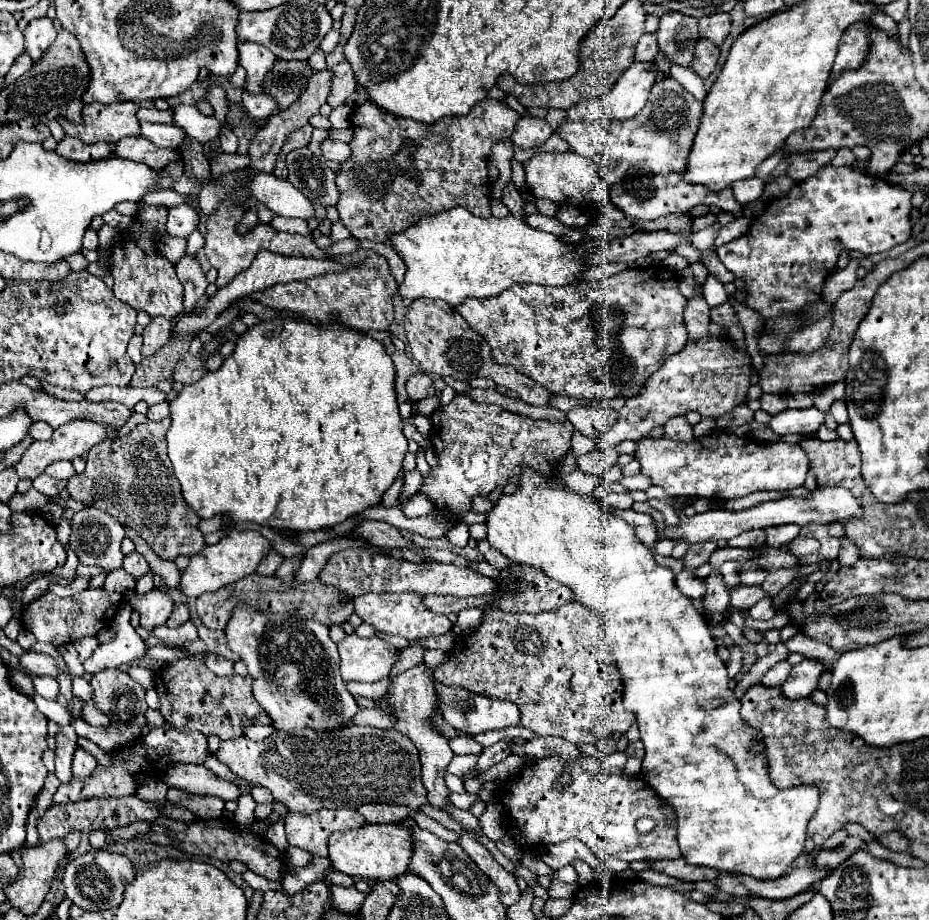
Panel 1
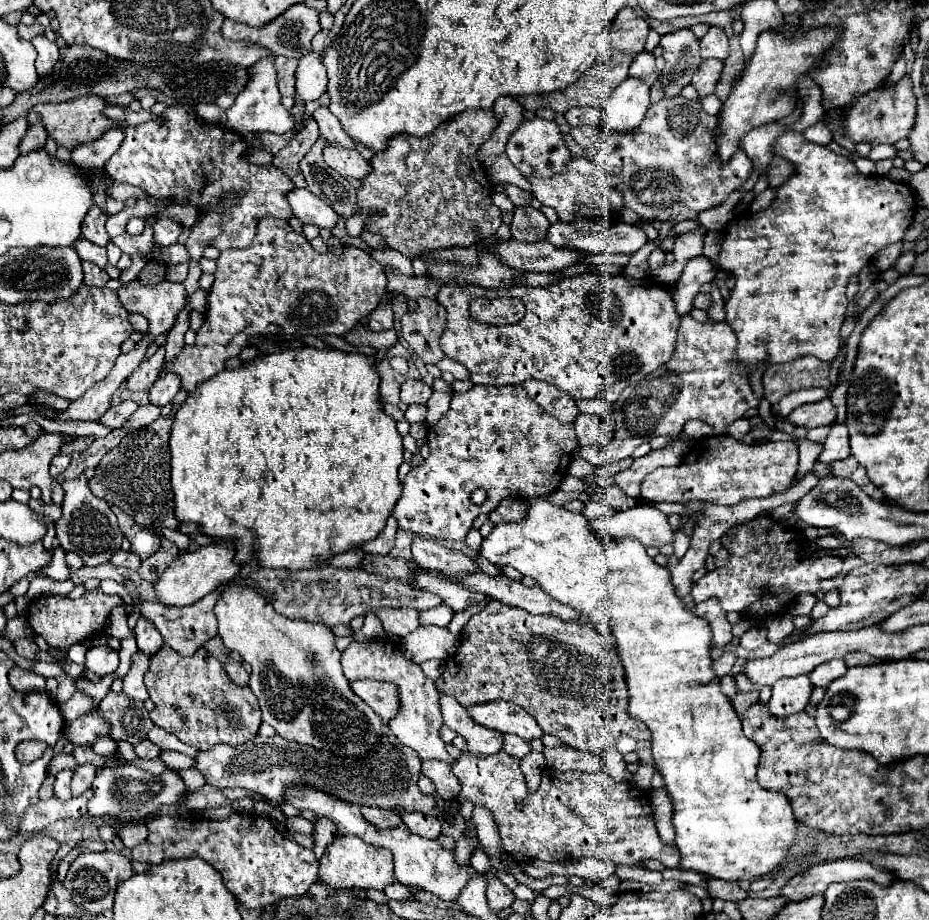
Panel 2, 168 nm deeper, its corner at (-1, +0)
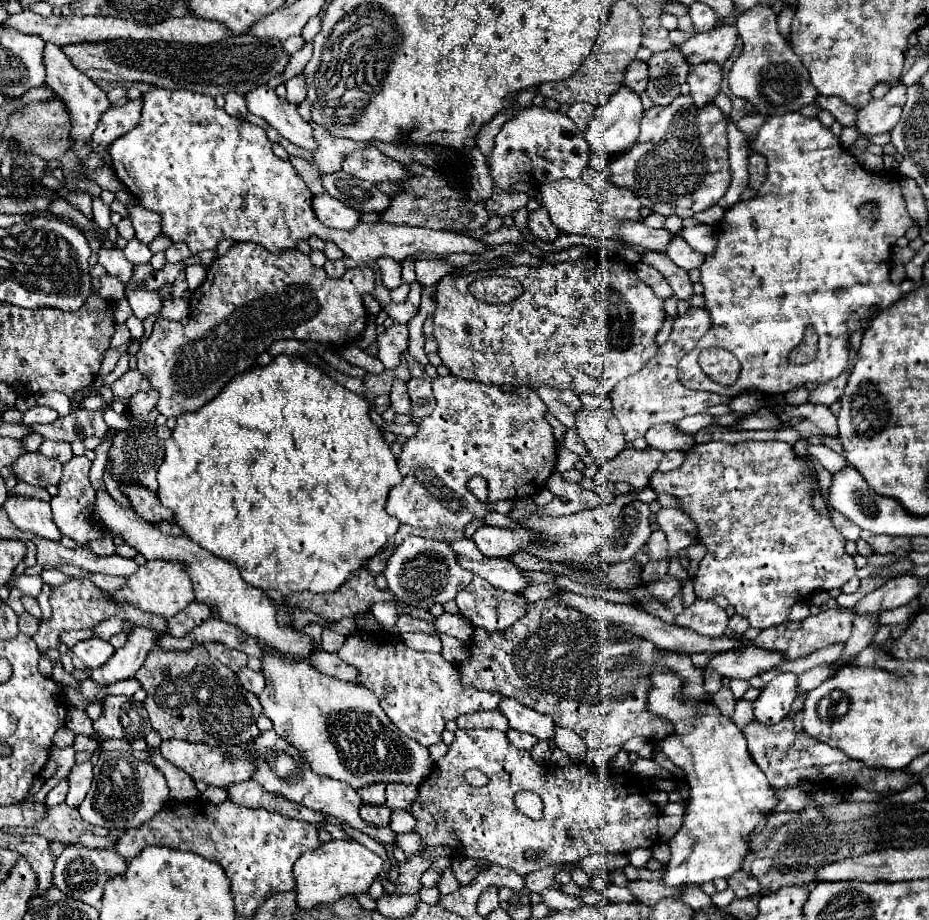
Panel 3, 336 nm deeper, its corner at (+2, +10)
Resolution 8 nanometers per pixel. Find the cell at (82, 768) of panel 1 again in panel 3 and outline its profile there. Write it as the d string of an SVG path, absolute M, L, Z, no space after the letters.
M85 761L85 763L73 765L67 779L69 779L69 793L67 793L65 803L69 807L79 807L93 781L93 763Z

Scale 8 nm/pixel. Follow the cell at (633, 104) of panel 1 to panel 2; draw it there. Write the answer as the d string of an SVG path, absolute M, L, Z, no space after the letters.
M628 77L602 105L602 129L610 133L634 131L650 107L650 87L640 79Z

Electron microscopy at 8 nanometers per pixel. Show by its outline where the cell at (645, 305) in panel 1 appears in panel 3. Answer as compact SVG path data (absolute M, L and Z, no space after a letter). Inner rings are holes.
M595 259L563 261L541 267L499 267L461 277L443 277L437 283L437 309L433 313L433 339L439 345L439 357L453 375L481 383L497 383L511 387L551 385L555 389L571 389L573 393L609 395L611 389L631 373L637 373L655 353L659 345L655 335L665 321L663 301L653 289L639 279L627 285L627 263L595 263ZM489 275L507 275L519 279L523 295L511 305L489 305L469 293L469 283Z

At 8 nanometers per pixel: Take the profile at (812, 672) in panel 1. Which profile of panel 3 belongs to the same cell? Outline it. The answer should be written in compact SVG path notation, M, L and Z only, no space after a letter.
M779 673L755 701L755 719L767 725L779 723L789 715L791 703L797 697L797 675L795 673Z

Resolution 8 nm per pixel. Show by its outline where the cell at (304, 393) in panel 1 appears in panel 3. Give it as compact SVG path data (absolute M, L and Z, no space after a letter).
M277 355L269 365L255 367L251 371L235 375L229 385L225 385L207 405L197 411L187 411L177 417L177 425L171 431L171 437L165 441L165 459L157 471L159 481L159 501L161 505L169 507L175 513L175 523L185 531L185 535L201 545L203 549L211 551L213 555L233 563L239 567L243 579L259 589L277 589L285 597L289 593L301 593L311 589L315 593L335 591L343 581L351 577L359 565L363 565L369 557L377 555L397 533L399 521L387 515L385 501L391 487L401 483L401 473L397 467L397 459L391 451L391 445L383 437L383 429L373 423L369 417L371 403L339 385L325 369L311 363L303 355Z

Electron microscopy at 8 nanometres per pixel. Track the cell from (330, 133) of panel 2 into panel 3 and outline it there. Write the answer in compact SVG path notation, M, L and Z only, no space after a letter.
M309 121L313 127L313 139L317 141L317 149L313 151L313 163L321 173L335 173L341 169L341 157L353 149L363 149L369 146L366 142L355 142L351 139L337 139L315 121Z

